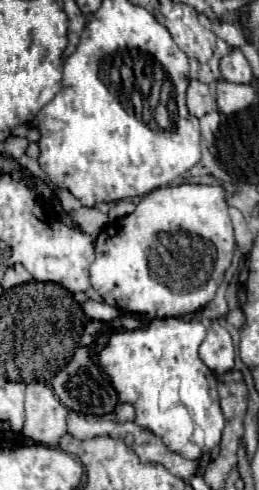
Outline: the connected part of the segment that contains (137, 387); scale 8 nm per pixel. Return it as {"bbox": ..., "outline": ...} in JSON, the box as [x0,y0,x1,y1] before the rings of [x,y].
{"bbox":[97,318,225,458],"outline":[[[155,318],[143,328],[113,332],[109,338],[109,344],[97,356],[99,366],[107,372],[107,376],[115,384],[119,400],[133,404],[135,424],[159,436],[171,452],[181,456],[185,456],[185,408],[191,412],[191,420],[195,426],[191,438],[199,446],[197,458],[201,456],[201,450],[211,452],[215,446],[219,446],[221,432],[225,426],[223,414],[219,408],[219,396],[217,396],[217,378],[199,358],[199,346],[205,338],[205,332],[207,330],[199,320],[185,322],[179,318]]]}

